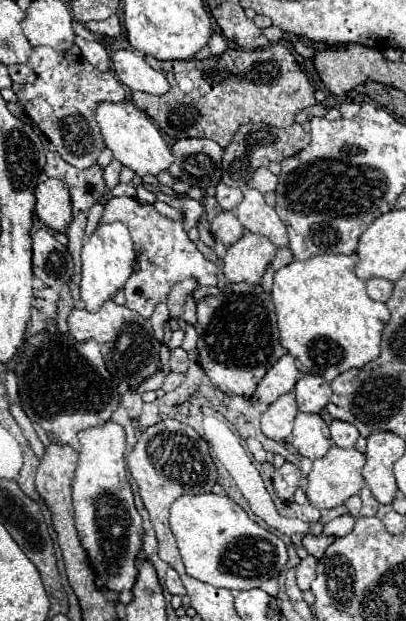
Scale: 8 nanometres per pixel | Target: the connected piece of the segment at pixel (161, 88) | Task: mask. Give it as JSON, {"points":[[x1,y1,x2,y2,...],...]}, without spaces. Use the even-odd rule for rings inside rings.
{"points":[[120,49,112,55,112,67,118,79,128,85,132,91,144,91,152,95,164,95,168,91,166,77,152,69,144,55,138,55,132,49]]}

